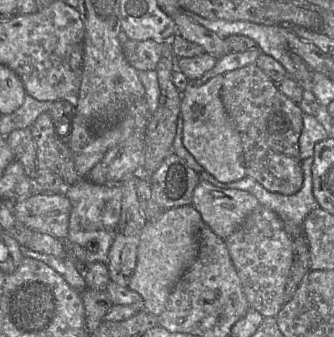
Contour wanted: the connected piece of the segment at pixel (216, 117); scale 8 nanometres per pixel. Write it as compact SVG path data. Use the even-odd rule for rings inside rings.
M224 75L210 78L202 85L189 83L181 94L180 113L183 118L183 145L203 167L218 181L229 183L244 178L246 170L239 131L229 118L222 100Z

